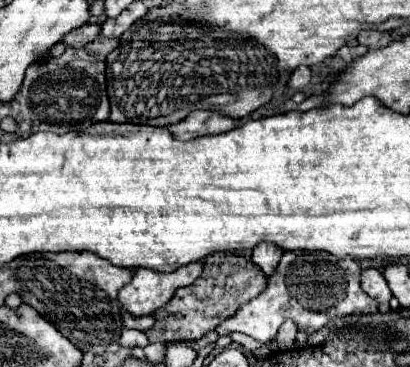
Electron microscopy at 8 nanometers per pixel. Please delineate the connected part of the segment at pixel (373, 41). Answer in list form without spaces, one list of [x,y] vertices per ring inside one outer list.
[[[361,31],[357,37],[359,45],[365,45],[367,49],[379,49],[385,47],[387,43],[391,43],[391,35],[389,33],[381,33],[381,31]]]

